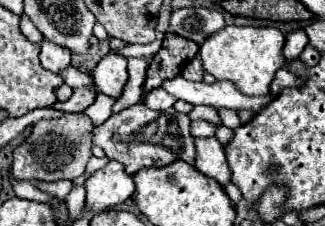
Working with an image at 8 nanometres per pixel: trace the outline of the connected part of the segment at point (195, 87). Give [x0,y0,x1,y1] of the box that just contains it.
[160,76,274,112]

